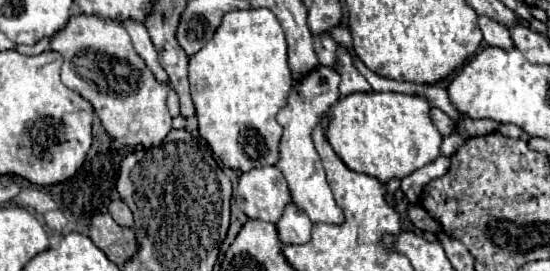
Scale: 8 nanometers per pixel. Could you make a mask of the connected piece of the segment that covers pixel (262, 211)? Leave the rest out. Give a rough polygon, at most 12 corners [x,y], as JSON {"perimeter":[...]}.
{"perimeter":[[275,166],[239,176],[247,218],[277,222],[291,194]]}

